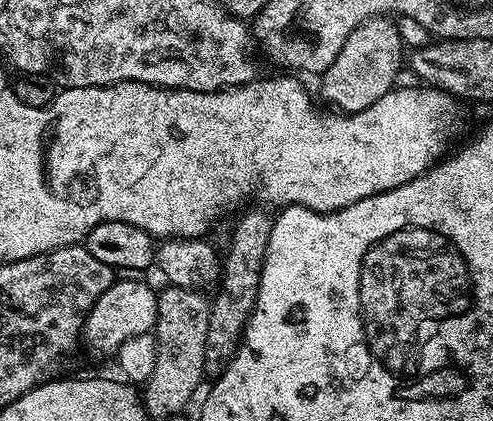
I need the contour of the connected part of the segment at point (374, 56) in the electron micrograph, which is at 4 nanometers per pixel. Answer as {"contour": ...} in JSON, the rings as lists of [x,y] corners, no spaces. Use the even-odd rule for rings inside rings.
{"contour":[[[378,16],[368,18],[351,36],[347,36],[347,44],[339,48],[339,56],[335,56],[335,61],[331,63],[331,68],[327,68],[324,74],[320,75],[321,94],[330,102],[330,107],[346,114],[363,112],[363,108],[371,108],[379,96],[387,96],[389,90],[398,85],[397,74],[403,70],[403,43],[397,31],[397,22],[389,16]]]}

